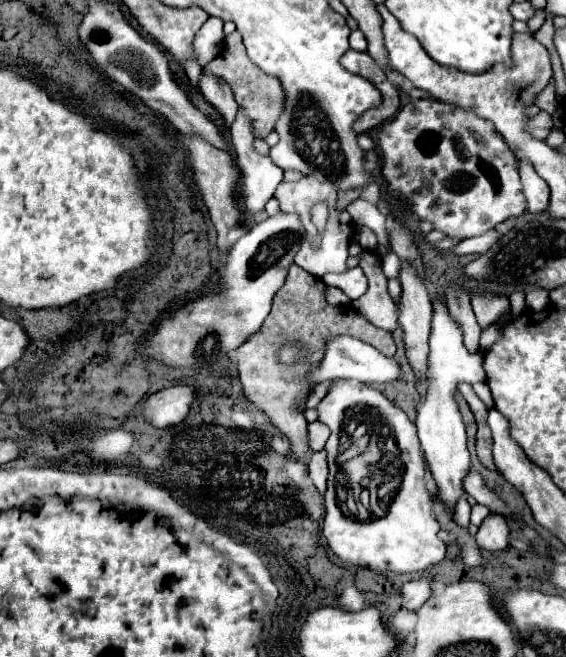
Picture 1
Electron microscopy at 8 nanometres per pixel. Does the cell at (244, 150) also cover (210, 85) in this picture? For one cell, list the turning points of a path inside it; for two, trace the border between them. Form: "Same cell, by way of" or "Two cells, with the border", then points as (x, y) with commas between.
Two cells, with the border (228, 127), (231, 127), (232, 121), (235, 121), (235, 116), (237, 115), (238, 109), (240, 107)

